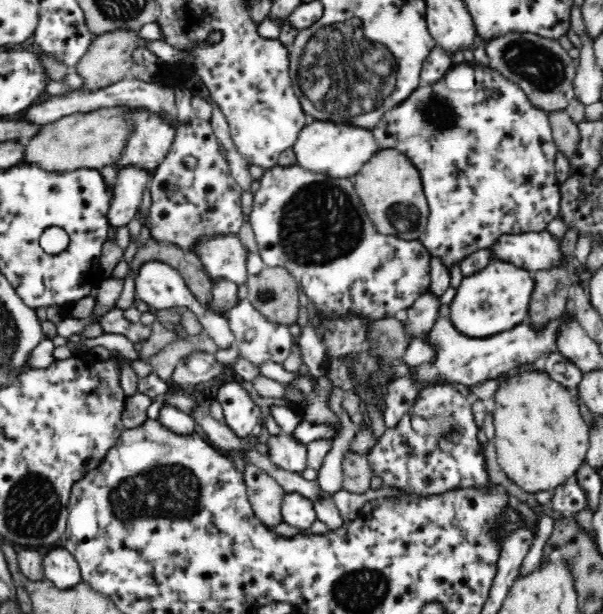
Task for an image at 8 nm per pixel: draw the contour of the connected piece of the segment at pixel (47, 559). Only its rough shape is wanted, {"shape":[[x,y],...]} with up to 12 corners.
{"shape":[[59,545],[44,553],[45,578],[58,589],[83,581],[78,561]]}

